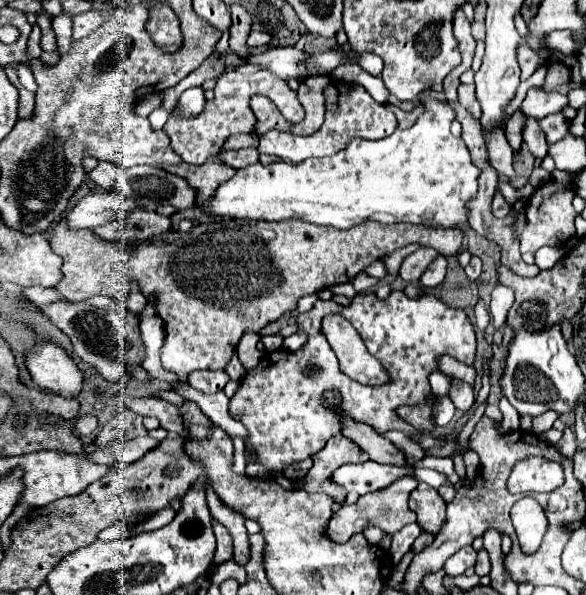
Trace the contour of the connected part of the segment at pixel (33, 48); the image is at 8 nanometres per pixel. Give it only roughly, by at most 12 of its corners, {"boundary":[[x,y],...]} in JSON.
{"boundary":[[34,25],[30,33],[26,53],[38,59],[40,49],[40,27]]}

